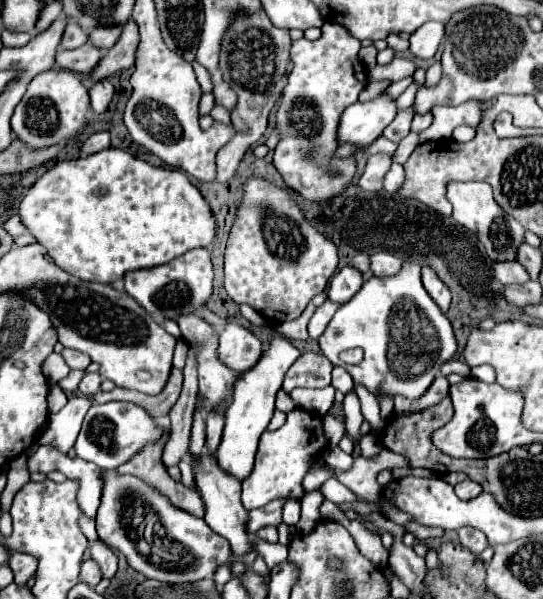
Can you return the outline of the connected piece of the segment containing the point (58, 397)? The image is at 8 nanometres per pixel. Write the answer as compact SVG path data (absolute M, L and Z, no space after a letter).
M57 384L50 385L47 392L47 408L49 408L49 414L59 412L65 404L67 404L65 392Z

